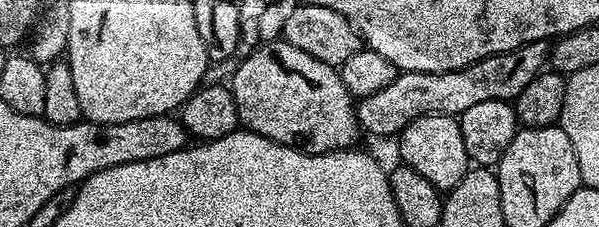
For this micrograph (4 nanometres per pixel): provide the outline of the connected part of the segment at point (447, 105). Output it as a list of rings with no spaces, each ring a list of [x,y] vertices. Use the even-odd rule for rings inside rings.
[[[548,40],[533,41],[521,45],[512,51],[505,53],[497,53],[493,57],[485,57],[476,63],[465,65],[461,69],[453,69],[452,71],[442,71],[441,73],[429,73],[428,71],[399,71],[394,81],[385,85],[385,89],[377,89],[377,93],[369,93],[362,96],[356,102],[355,116],[359,122],[360,128],[364,132],[367,131],[371,135],[391,135],[398,136],[412,123],[417,121],[417,117],[425,117],[426,115],[454,115],[456,117],[465,113],[465,109],[477,105],[480,101],[513,101],[521,93],[521,89],[525,89],[525,85],[529,85],[529,81],[533,81],[533,77],[537,77],[544,71],[549,63],[549,43]]]

